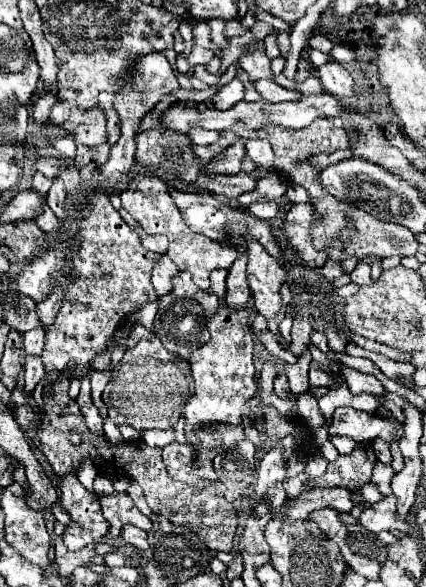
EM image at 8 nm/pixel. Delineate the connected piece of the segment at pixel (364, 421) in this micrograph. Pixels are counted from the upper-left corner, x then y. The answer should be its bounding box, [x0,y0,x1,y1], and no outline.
[329,407,403,445]

